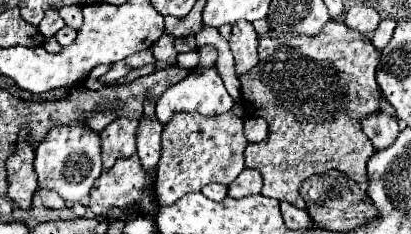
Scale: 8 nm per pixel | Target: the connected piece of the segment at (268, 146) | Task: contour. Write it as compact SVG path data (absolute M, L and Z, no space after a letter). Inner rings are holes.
M329 20L315 38L275 30L269 30L259 38L259 64L241 74L239 80L241 104L245 112L249 116L261 116L269 124L269 138L245 148L245 166L255 168L263 174L263 196L287 200L289 204L303 208L303 198L299 196L301 182L329 170L339 170L361 186L367 184L365 164L367 156L371 156L375 148L361 132L359 124L363 116L379 110L379 88L375 82L377 54L377 48L367 36L361 36L359 32L335 20ZM287 40L303 40L303 52L299 46L289 46Z

